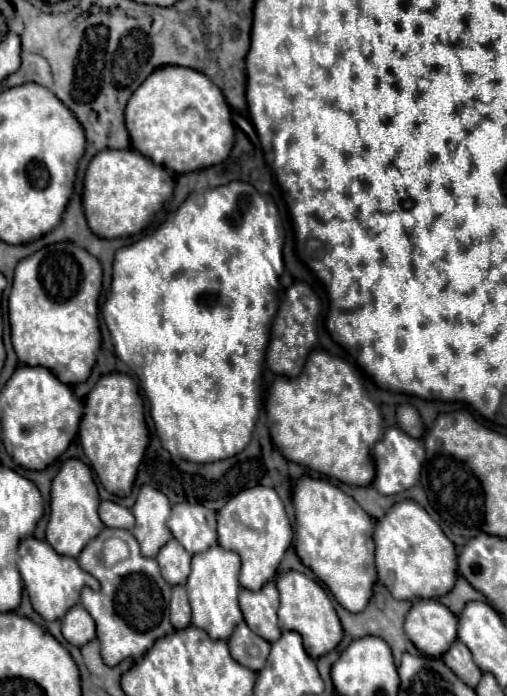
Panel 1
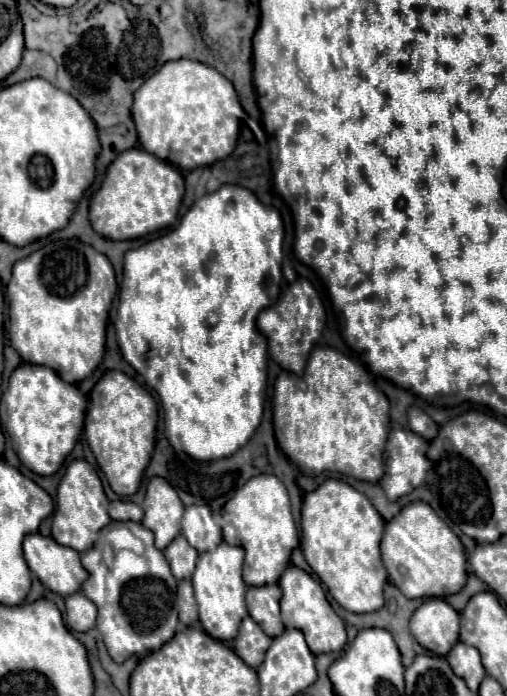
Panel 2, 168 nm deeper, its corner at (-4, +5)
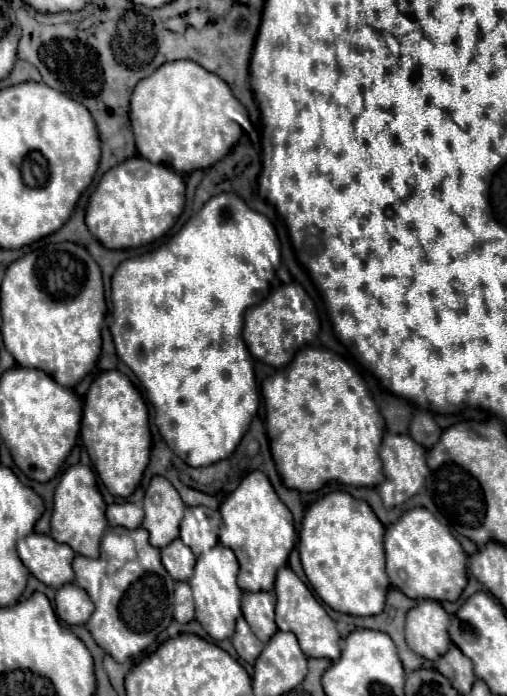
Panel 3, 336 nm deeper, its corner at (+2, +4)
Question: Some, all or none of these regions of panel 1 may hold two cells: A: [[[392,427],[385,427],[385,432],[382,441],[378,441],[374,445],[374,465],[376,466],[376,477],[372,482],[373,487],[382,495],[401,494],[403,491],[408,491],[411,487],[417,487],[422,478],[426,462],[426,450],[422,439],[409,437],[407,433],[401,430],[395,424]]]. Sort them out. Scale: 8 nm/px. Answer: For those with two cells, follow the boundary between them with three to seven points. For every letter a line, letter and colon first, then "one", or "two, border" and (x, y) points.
A: one

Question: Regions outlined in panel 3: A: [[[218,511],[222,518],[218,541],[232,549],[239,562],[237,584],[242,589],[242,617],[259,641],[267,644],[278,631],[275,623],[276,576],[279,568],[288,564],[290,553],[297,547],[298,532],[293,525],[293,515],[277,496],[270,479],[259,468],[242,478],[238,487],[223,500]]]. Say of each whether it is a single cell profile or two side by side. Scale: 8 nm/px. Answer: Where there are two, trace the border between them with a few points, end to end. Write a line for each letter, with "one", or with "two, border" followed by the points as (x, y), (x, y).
A: two, border (242, 592), (259, 590), (271, 590), (273, 592)

